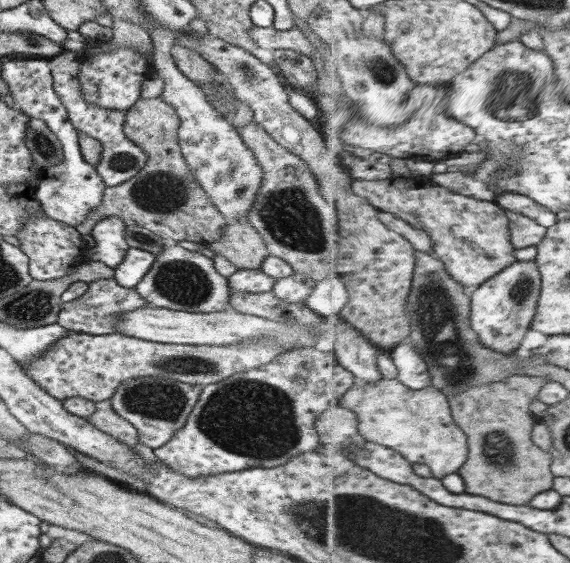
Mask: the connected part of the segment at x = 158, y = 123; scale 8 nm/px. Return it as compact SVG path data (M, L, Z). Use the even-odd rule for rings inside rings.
M160 96L140 99L127 110L124 133L147 155L146 165L128 181L114 187L106 186L102 203L78 227L82 236L91 234L100 220L113 216L124 221L125 226L148 229L165 242L189 241L209 245L222 237L228 221L197 183L184 159L177 136L181 126L182 119L177 111Z

